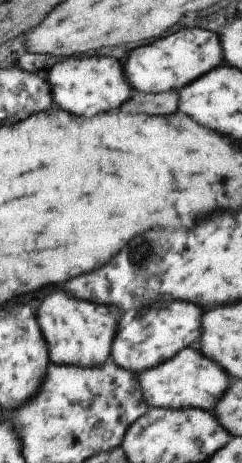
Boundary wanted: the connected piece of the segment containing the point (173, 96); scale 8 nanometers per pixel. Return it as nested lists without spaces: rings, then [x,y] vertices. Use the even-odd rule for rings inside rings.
[[[171,90],[158,94],[139,93],[135,95],[121,107],[127,113],[145,113],[145,115],[171,115],[177,111],[179,103],[179,92]]]

